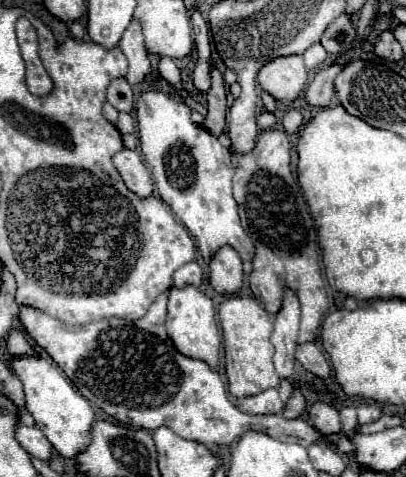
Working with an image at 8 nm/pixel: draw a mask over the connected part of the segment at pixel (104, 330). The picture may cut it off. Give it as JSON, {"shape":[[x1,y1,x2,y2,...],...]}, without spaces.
{"shape":[[167,293,159,295,155,299,155,303,149,307,149,311,141,319,135,319,135,321,111,317,111,319,101,319,101,321,93,321,87,325,67,325,67,323,53,319,51,315,43,313,35,307,21,307,19,321,21,321,23,329,35,339,35,343,39,347,43,347,49,353,49,357,67,373,67,377,73,381,73,385,79,389,79,393,121,423,149,429,149,431,165,425,179,437,201,441,205,445,229,445,247,431,261,431,261,433,267,433,279,441,297,443,303,447,311,447,321,437,303,419,287,419,281,413,277,413,277,415,247,415,247,413,239,411,229,401,227,389,225,389,219,373,215,373,205,361,185,357,173,347,173,343,169,341,169,335,165,331,165,315,167,315]]}

